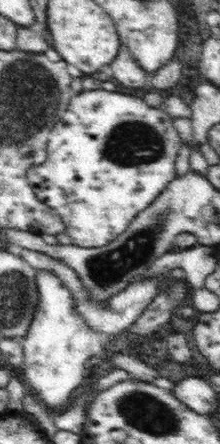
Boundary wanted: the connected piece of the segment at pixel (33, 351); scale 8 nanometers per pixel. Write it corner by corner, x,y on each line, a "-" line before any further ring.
38,270
36,275
38,304
28,332
19,339
23,348
24,360
22,380
32,388
37,400
50,410
66,406
72,392
84,382
84,364
90,358
110,360
114,368
128,370
130,378
151,382
160,377
158,370
144,364
136,356
112,354
102,345
100,334
94,332
82,319
75,305
75,295
60,282
49,270

